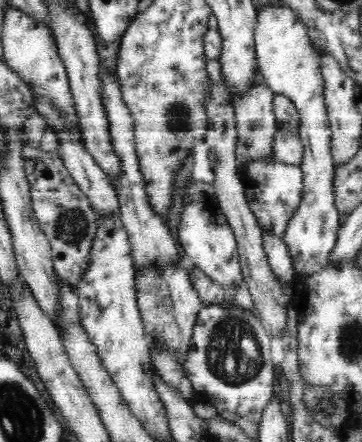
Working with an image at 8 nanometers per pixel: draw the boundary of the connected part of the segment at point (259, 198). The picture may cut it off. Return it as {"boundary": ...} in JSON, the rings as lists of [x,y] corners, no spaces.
{"boundary":[[[264,158],[260,162],[252,162],[246,166],[243,182],[248,205],[262,232],[283,238],[292,214],[302,200],[304,176],[301,167],[282,164],[273,158]]]}

